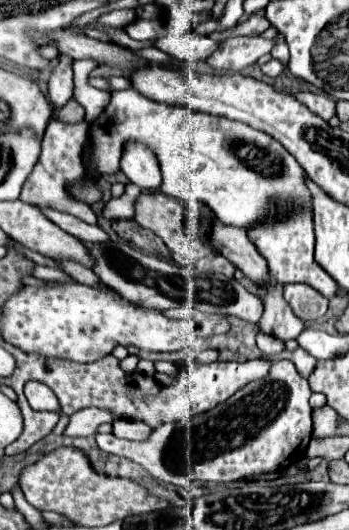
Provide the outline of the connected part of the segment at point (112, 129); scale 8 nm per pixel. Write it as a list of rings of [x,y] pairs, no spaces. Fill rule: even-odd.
[[[125,89],[111,93],[109,105],[89,127],[89,139],[93,161],[101,175],[119,171],[125,143],[137,141],[147,145],[161,165],[161,193],[181,203],[197,199],[225,225],[247,229],[279,215],[285,207],[311,209],[305,171],[297,159],[273,137],[241,121],[197,113],[183,105],[157,103],[135,89]]]

